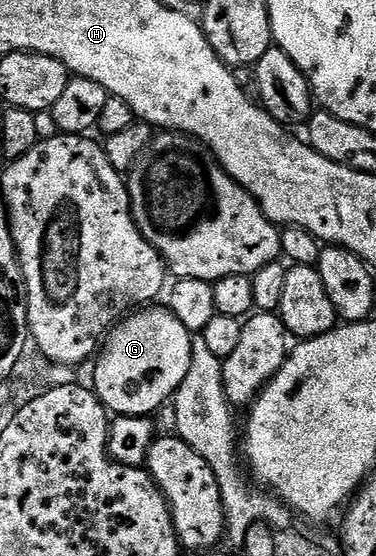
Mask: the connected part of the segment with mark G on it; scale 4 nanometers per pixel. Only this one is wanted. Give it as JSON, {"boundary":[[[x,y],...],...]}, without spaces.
{"boundary":[[[154,304],[149,308],[139,309],[121,319],[111,329],[96,361],[93,363],[95,366],[92,389],[111,415],[127,414],[137,418],[153,415],[153,410],[160,409],[165,402],[167,405],[173,399],[175,392],[178,391],[184,380],[184,376],[188,376],[188,364],[192,364],[196,345],[195,339],[190,339],[193,338],[192,331],[184,328],[184,324],[180,324],[180,320],[169,308],[165,305],[158,305]]]}

